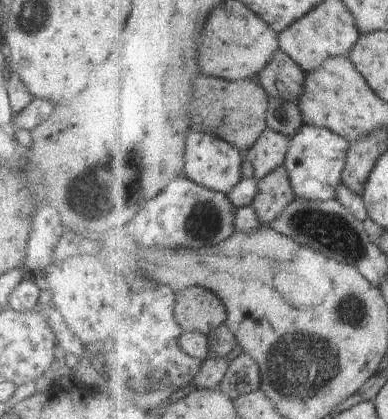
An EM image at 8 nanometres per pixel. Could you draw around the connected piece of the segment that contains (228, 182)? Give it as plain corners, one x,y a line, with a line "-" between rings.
196,125
191,133
189,133
185,159
185,175
211,190
231,194
235,190
235,187
238,187
239,183
242,183
244,179
243,162
246,159
246,154
229,141
223,140
202,128
198,128

